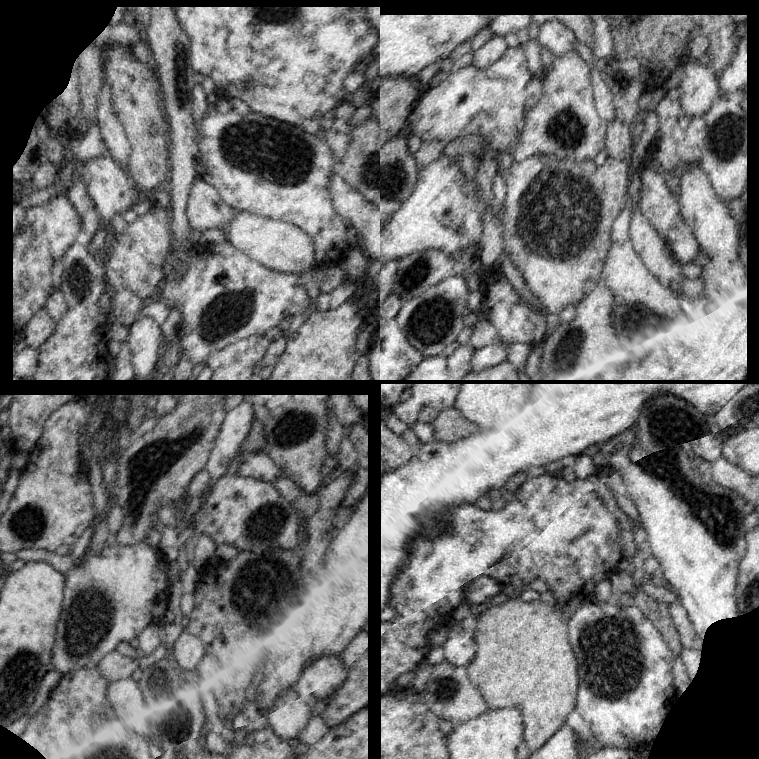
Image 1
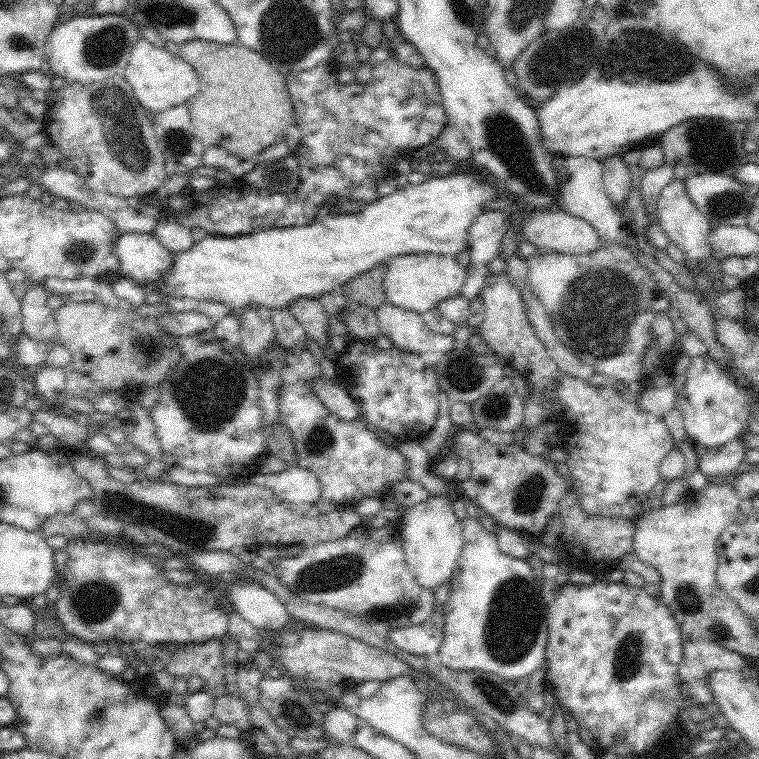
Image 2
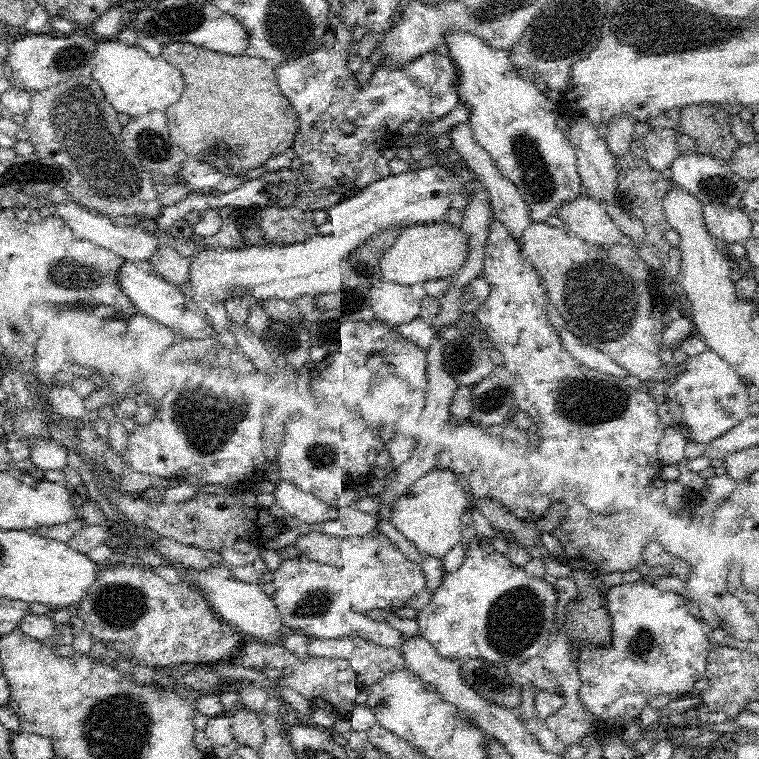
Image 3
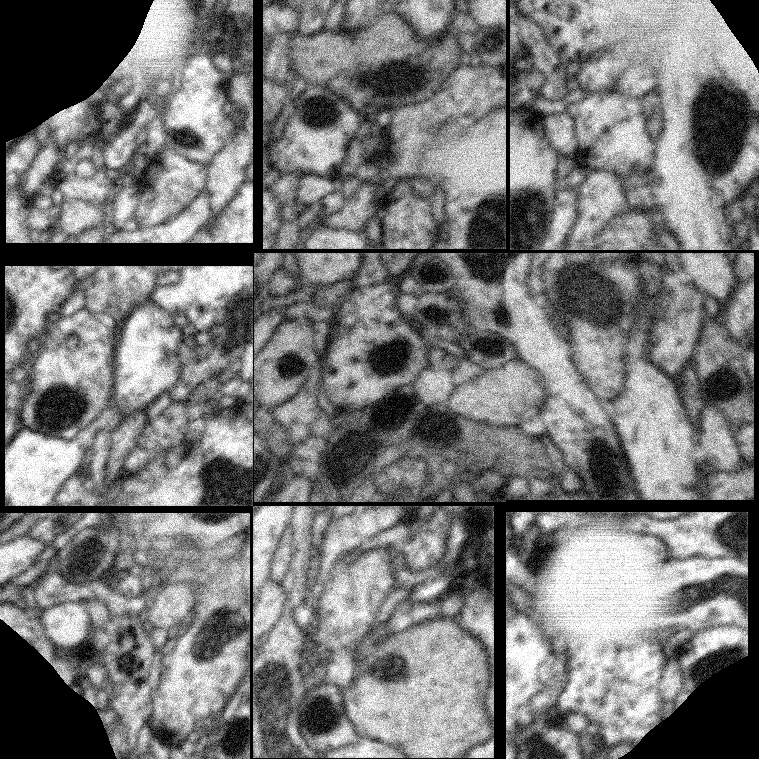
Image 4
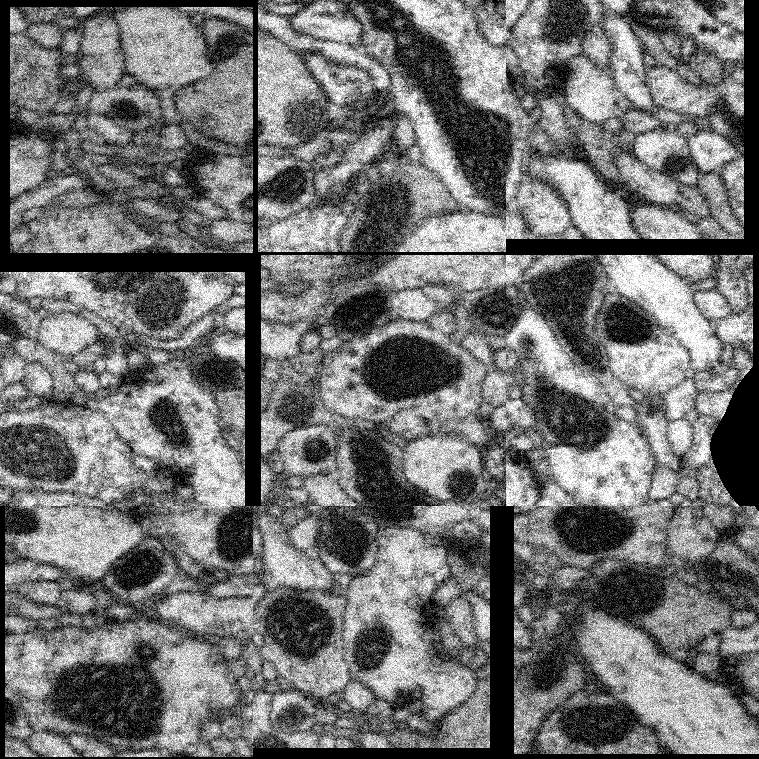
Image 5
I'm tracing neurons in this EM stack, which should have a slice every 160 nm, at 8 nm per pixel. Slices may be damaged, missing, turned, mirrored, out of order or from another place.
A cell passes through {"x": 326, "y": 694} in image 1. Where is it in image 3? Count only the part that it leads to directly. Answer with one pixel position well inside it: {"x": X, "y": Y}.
{"x": 169, "y": 263}

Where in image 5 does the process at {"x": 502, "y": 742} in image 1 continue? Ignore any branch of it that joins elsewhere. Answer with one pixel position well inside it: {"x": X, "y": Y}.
{"x": 163, "y": 47}

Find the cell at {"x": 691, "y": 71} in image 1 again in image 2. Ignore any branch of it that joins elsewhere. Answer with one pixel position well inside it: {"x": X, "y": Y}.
{"x": 733, "y": 240}

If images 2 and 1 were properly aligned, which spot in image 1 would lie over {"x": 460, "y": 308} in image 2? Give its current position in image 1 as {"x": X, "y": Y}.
{"x": 488, "y": 355}

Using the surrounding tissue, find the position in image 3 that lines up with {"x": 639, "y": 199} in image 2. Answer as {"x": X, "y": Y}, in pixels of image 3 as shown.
{"x": 640, "y": 186}

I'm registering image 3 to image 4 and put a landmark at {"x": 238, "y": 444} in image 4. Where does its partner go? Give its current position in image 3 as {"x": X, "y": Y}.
{"x": 244, "y": 449}

